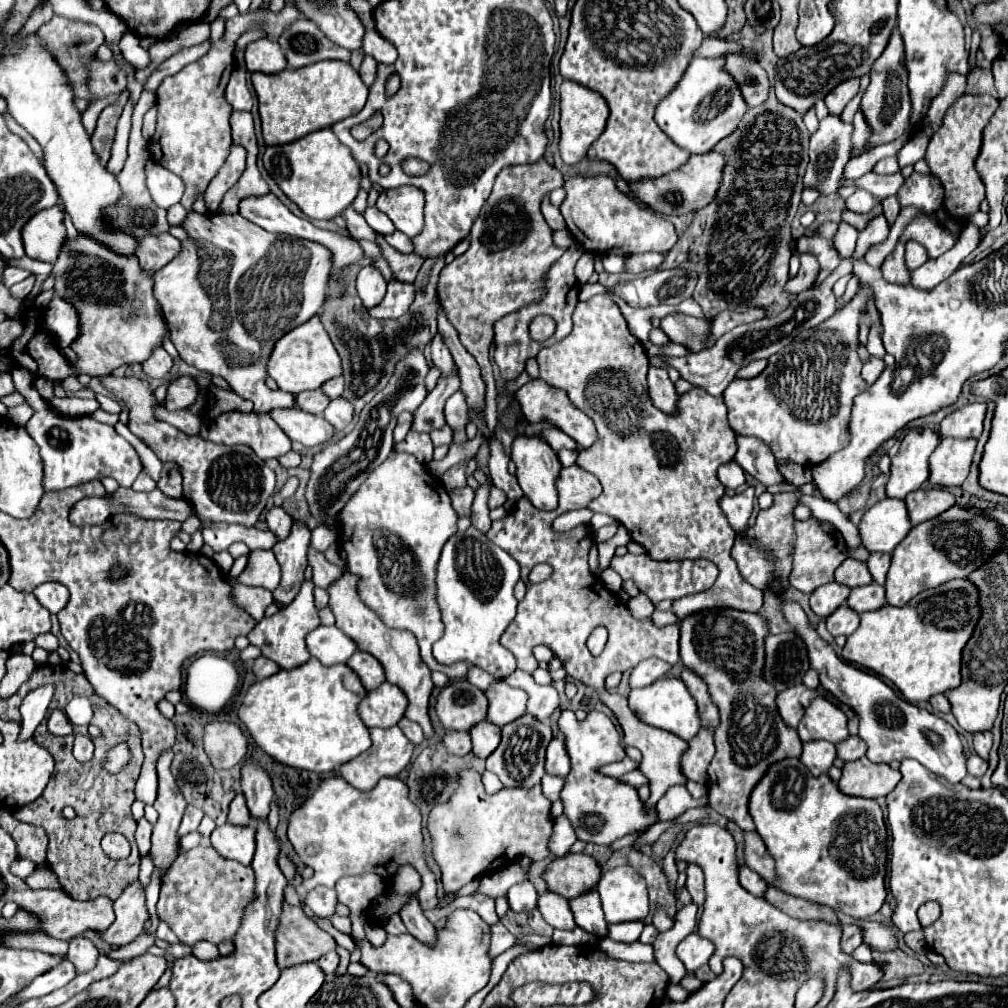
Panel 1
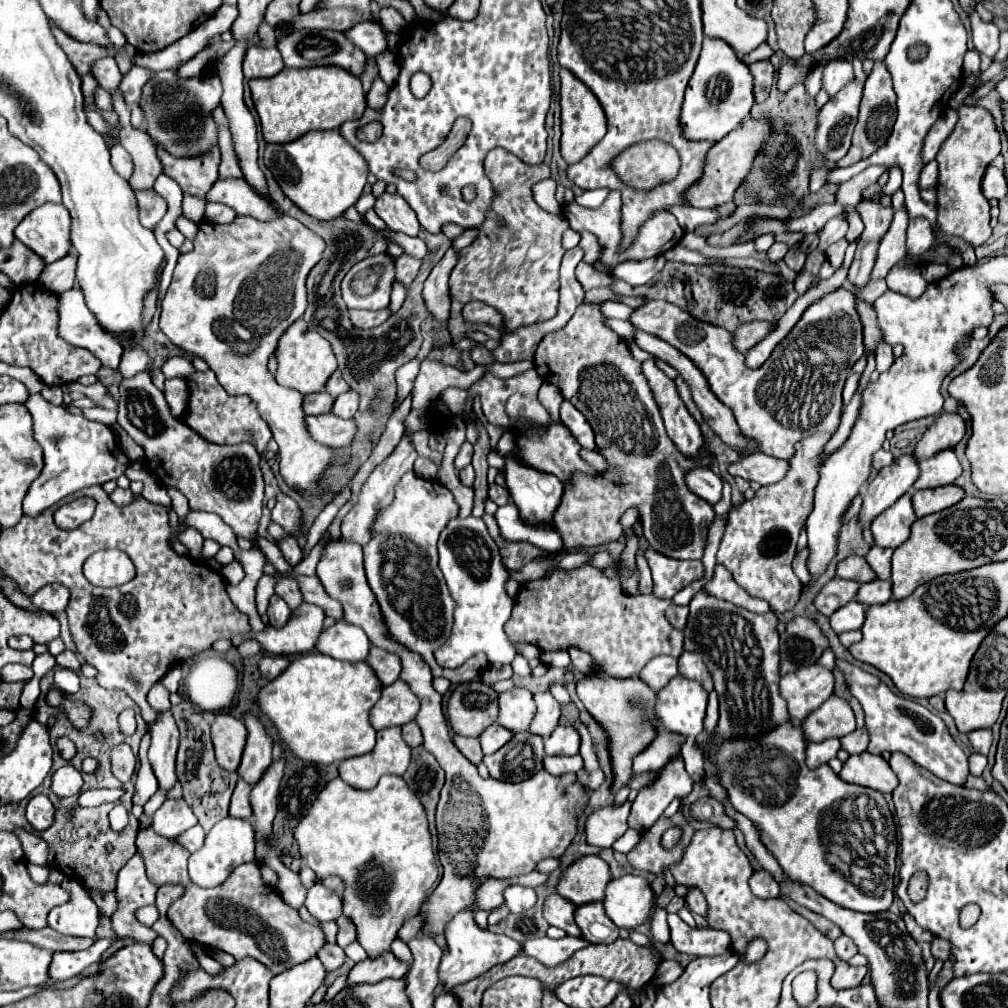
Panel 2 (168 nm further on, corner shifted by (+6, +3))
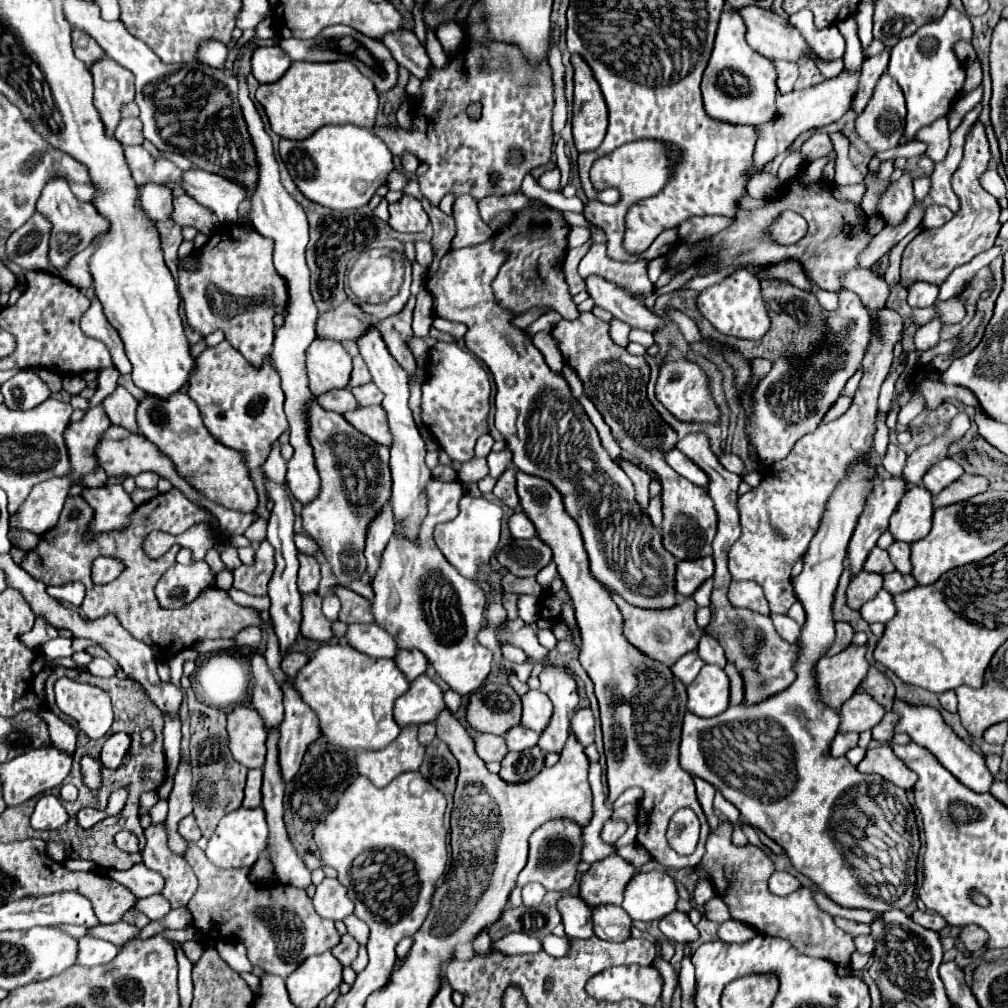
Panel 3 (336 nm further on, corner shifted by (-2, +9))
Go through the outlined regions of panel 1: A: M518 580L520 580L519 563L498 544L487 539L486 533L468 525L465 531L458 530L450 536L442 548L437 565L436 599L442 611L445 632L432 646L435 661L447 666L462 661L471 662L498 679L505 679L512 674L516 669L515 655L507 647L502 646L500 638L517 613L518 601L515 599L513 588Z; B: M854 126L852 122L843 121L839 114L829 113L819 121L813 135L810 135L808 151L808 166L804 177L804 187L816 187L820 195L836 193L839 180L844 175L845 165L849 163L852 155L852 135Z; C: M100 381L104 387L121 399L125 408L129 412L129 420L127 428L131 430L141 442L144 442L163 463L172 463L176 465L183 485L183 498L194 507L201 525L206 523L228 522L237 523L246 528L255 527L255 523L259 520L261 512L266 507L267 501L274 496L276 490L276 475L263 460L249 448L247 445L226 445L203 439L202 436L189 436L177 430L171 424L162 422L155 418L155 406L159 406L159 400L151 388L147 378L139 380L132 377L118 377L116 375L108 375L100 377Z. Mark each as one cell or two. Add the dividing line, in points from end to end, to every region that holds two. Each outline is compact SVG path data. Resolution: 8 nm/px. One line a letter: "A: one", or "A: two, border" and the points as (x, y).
A: one
B: one
C: one

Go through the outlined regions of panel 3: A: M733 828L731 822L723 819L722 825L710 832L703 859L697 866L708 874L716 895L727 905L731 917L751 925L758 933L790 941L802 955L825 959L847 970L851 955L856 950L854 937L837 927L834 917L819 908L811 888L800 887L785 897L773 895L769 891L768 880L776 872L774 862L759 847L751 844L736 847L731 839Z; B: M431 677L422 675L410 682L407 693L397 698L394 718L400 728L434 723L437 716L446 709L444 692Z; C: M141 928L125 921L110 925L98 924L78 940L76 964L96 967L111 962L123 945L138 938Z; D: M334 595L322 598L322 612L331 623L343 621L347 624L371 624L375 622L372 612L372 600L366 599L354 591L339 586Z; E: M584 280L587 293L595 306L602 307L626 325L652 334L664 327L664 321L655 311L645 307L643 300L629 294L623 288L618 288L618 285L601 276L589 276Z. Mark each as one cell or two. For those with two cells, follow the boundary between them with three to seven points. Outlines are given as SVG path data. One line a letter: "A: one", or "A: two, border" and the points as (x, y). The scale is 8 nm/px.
A: one
B: one
C: two, border (89, 934), (109, 940), (119, 948)
D: two, border (335, 593), (341, 605), (337, 615), (338, 619)
E: one

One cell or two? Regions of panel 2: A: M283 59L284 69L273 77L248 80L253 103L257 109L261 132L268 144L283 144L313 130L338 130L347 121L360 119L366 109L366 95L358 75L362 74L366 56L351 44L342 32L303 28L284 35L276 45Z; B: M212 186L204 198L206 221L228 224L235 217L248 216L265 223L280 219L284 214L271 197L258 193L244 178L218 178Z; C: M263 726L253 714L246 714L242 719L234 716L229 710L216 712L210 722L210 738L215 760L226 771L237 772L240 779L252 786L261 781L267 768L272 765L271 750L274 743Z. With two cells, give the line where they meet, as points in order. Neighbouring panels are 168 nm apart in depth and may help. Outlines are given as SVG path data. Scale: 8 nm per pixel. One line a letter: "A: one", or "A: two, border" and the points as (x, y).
A: two, border (285, 67), (332, 64), (341, 66), (357, 76)
B: two, border (206, 201), (223, 202), (237, 216)
C: two, border (243, 719), (247, 733), (236, 771)

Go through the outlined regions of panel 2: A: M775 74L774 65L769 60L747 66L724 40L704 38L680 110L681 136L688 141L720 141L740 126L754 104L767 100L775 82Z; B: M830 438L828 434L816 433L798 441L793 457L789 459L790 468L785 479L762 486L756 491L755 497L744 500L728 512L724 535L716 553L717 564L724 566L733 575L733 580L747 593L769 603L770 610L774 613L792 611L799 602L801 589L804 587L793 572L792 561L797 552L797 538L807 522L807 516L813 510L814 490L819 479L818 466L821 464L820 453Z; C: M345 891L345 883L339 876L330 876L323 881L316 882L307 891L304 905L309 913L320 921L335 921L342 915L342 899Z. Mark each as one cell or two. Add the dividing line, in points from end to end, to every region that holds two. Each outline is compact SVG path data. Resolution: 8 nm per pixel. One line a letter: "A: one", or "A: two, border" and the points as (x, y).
A: two, border (749, 66), (748, 69), (753, 78), (752, 91), (755, 103)
B: one
C: two, border (320, 882), (330, 888), (341, 900)

